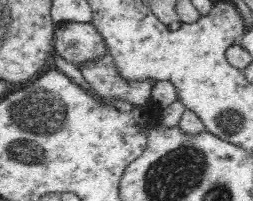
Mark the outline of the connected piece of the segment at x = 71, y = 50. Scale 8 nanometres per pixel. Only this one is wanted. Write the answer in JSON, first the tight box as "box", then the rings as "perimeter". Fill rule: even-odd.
{"box":[54,22,110,68],"perimeter":[[[87,22],[59,24],[54,30],[54,51],[77,68],[110,54],[105,38]]]}

